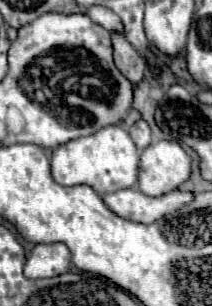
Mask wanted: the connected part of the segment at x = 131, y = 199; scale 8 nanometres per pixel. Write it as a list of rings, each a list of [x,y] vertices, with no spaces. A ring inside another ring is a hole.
[[[125,188],[125,190],[105,194],[103,200],[121,218],[127,218],[131,222],[151,224],[151,222],[163,218],[165,214],[171,214],[171,212],[183,208],[185,204],[189,204],[193,200],[193,194],[185,192],[185,190],[173,190],[163,196],[153,198],[153,196],[143,194],[137,188]]]

